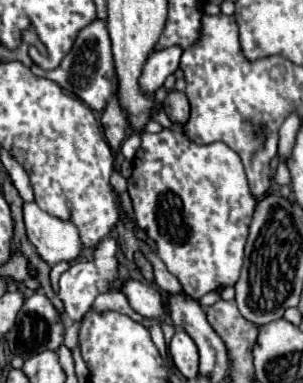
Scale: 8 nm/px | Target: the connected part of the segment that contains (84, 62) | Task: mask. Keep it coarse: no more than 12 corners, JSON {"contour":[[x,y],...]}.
{"contour":[[101,20],[85,26],[61,66],[41,76],[103,110],[113,54]]}

